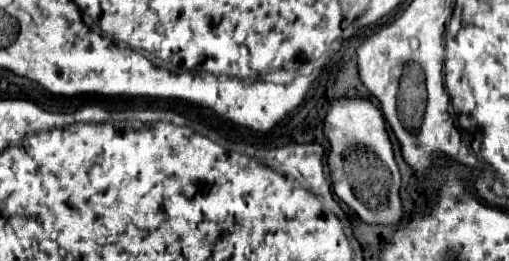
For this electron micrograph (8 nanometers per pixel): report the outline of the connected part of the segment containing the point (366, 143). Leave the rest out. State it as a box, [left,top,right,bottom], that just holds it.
[324,97,402,225]

